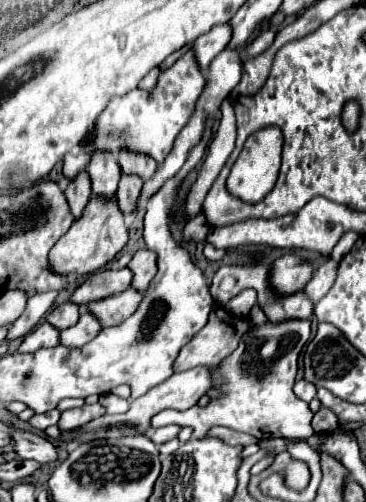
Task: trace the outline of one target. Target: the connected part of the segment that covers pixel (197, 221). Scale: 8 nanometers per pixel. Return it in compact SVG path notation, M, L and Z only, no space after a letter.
M199 213L195 219L191 219L191 223L185 225L183 241L205 241L207 233L209 233L209 227L207 227L205 215Z

